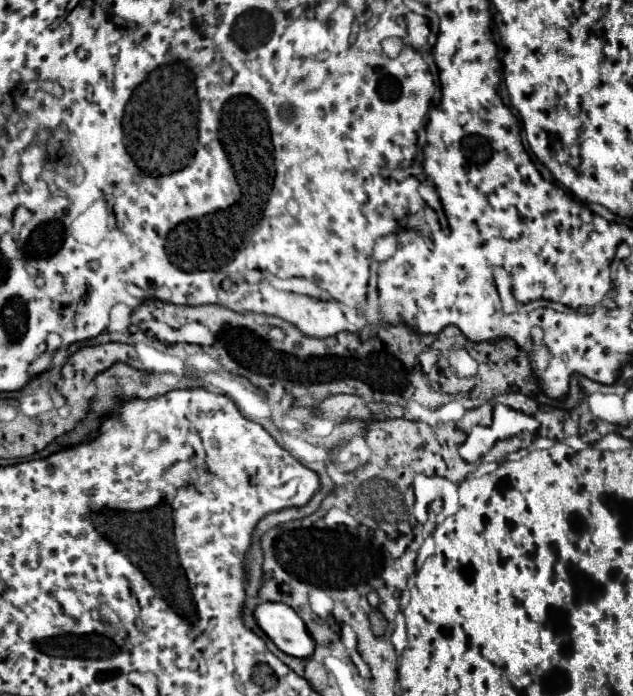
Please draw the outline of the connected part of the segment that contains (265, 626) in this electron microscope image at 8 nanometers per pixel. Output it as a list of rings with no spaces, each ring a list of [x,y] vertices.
[[[263,601],[255,607],[253,617],[263,633],[287,655],[309,657],[315,649],[301,617],[285,603]]]

